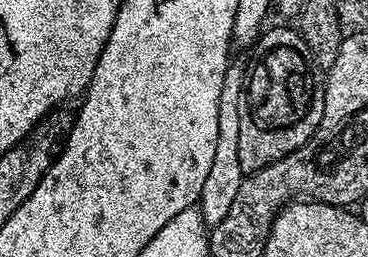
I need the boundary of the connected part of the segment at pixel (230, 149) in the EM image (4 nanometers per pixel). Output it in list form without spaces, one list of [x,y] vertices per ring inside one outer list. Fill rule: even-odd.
[[[229,66],[224,72],[224,84],[222,85],[222,97],[218,100],[216,116],[218,117],[218,145],[214,149],[214,162],[210,165],[210,173],[202,184],[202,193],[198,200],[198,206],[205,223],[209,228],[218,225],[222,217],[230,211],[230,205],[234,205],[234,197],[238,197],[238,189],[242,185],[245,172],[238,161],[238,133],[242,133],[242,96],[246,91],[246,71],[240,67]]]

